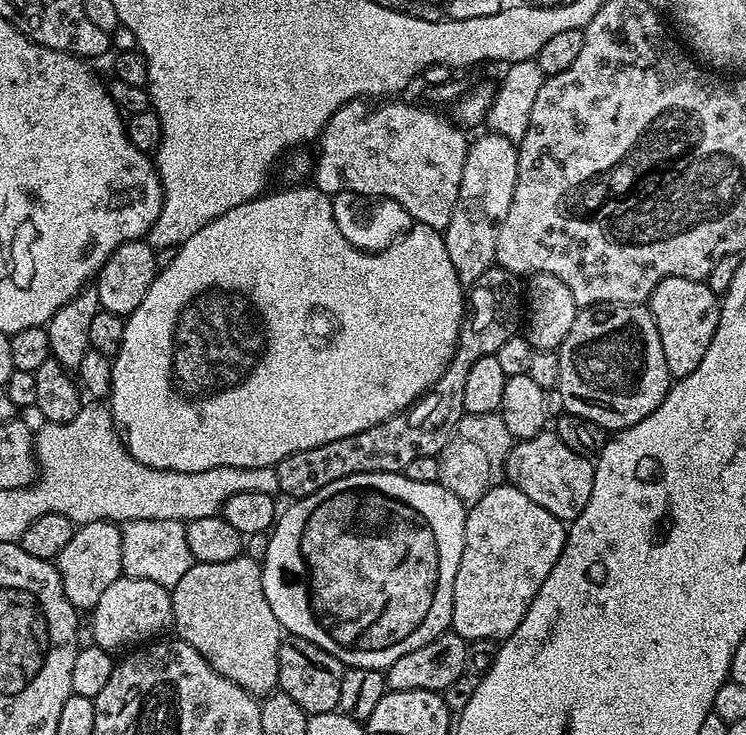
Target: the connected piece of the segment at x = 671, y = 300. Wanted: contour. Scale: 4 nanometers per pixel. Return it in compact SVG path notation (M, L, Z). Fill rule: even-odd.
M668 276L652 291L650 307L658 326L658 338L662 338L662 354L666 354L666 366L673 378L688 376L698 362L706 358L706 350L718 330L721 301L708 288L707 283Z

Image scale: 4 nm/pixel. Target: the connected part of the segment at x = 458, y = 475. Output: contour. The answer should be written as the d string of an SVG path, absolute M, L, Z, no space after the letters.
M466 414L458 422L454 434L446 442L438 457L440 462L439 483L450 494L454 494L466 506L471 506L489 492L491 488L497 488L499 484L505 483L506 469L508 467L508 456L512 453L514 437L510 430L506 430L506 422L502 422L499 414Z

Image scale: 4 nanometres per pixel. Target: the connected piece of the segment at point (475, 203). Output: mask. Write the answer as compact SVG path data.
M488 130L485 133L485 136L469 143L456 205L450 214L447 228L442 232L446 250L460 276L460 283L465 286L482 278L482 274L486 274L486 270L496 264L498 225L510 206L510 198L514 198L518 174L517 145L494 131Z

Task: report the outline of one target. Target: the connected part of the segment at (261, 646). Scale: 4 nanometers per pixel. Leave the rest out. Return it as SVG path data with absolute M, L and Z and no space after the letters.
M243 554L230 562L194 562L170 592L175 635L194 646L194 650L198 650L198 654L202 654L202 658L206 658L206 662L218 674L222 674L230 682L234 682L242 690L251 692L257 698L277 691L280 682L278 650L282 639L278 618L274 610L270 610L270 602L266 602L266 594L262 590L260 570L261 565L257 561Z

